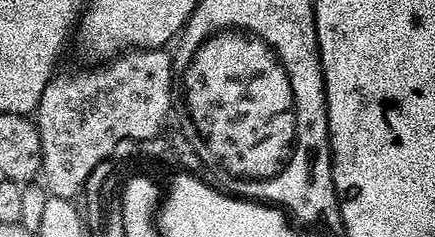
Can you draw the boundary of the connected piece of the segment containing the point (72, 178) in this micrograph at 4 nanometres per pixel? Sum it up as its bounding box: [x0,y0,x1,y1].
[34,49,174,200]

